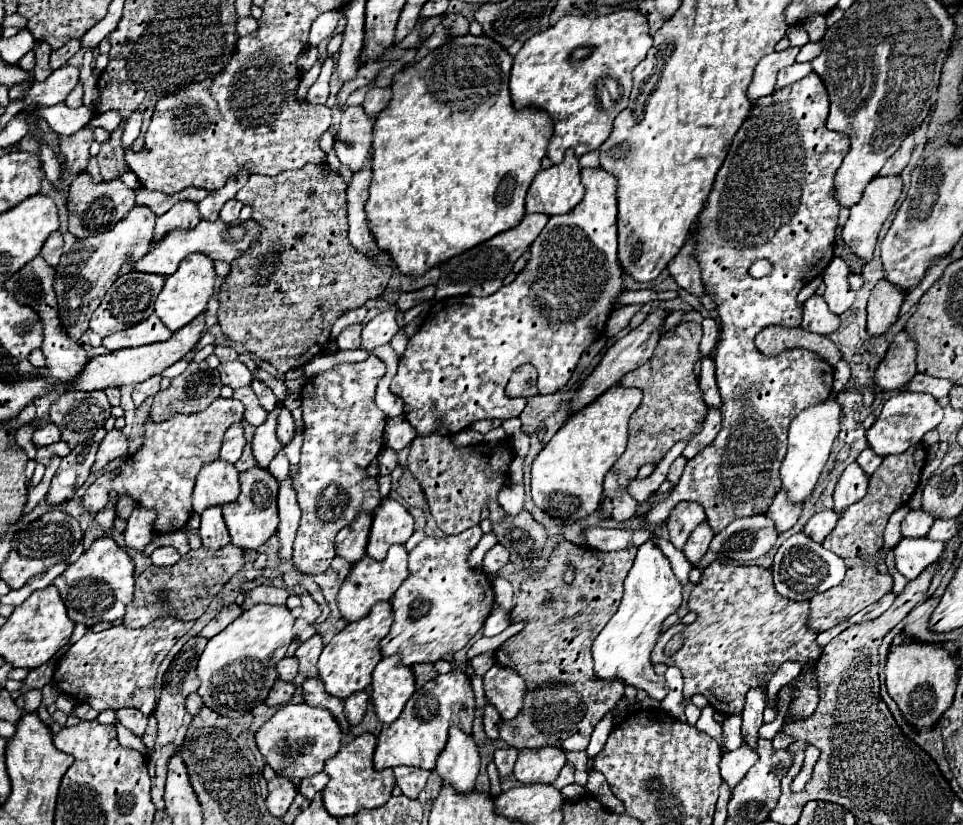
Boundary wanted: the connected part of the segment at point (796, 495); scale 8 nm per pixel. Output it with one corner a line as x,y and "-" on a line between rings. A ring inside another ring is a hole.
832,396
824,404
816,404
812,408
806,408
804,412
800,412
792,420
790,430
788,430
788,452
786,452
786,458
782,460
782,466
780,466
782,490
786,492
786,498
792,504
802,504
810,498
810,494
818,482
818,476
830,456
832,442
838,436
840,414
842,414
842,408
838,406
838,402
834,402
834,396

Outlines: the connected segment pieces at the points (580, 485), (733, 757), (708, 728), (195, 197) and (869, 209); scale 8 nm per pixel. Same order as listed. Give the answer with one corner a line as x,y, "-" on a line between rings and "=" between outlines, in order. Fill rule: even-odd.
616,384
564,422
532,464
532,500
538,508
560,520
580,520
598,510
604,476
626,450
628,420
640,400
638,388
=
742,742
742,746
734,752
726,752
722,754
720,760
720,774
722,778
730,784
730,790
734,788
734,784
738,780
742,780
742,776
758,762
758,754
756,750
752,750
746,742
=
708,704
708,706
704,706
702,708
702,714
700,714
700,718
698,718
698,722
694,724
700,732
704,732
704,734
708,734
708,736
712,736
718,744
720,744
720,748
722,748
722,752
726,752
726,746
722,744
722,740
724,740
724,736
722,736
722,726
714,720
714,708
=
190,186
190,188
186,188
186,190
180,190
176,196
172,196
172,200
174,202
182,202
182,200
190,200
190,202
200,202
200,200
204,200
208,194
212,194
212,192
208,192
206,188
196,188
196,186
=
874,176
870,180
870,184
864,188
864,194
860,198
860,202
856,206
850,208
850,216
844,224
844,232
842,232
842,240
844,246
856,256
860,258
864,264
872,260
872,252
874,252
874,244
878,238
878,232
884,224
884,220
888,218
888,214
892,212
898,196
902,192
902,180
900,176

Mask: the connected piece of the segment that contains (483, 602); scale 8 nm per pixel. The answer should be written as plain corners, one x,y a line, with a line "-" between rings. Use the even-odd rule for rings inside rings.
472,526
456,536
426,538
408,554
408,578
392,598
394,624
380,642
382,656
400,654
404,666
438,662
464,648
482,628
492,612
494,592
486,574
466,564
468,552
480,538
480,526

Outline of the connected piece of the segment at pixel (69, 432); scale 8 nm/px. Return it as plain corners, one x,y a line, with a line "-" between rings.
64,392
50,408
52,422
60,428
62,436
74,448
84,442
88,434
102,428
110,418
110,404
104,392

